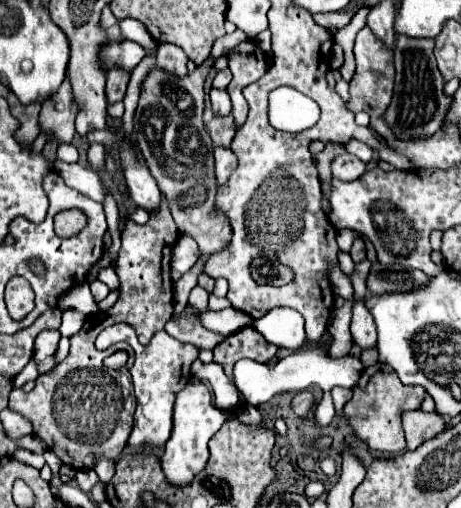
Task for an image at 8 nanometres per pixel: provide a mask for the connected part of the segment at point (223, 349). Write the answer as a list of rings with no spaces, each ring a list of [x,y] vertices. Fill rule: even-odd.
[[[239,329],[239,333],[233,333],[231,337],[225,337],[215,349],[213,349],[213,361],[217,361],[225,373],[233,373],[235,361],[247,357],[259,363],[267,363],[277,353],[277,347],[267,343],[265,337],[253,329]]]

